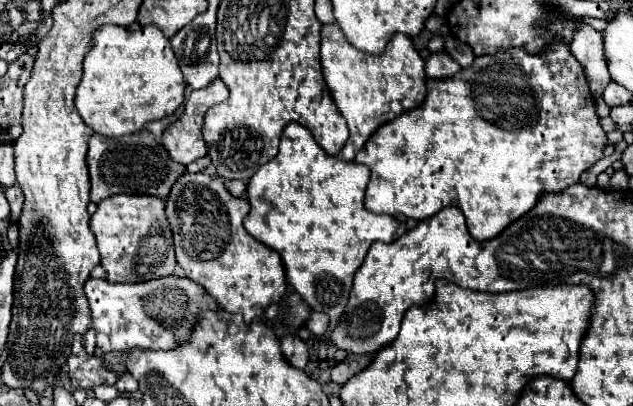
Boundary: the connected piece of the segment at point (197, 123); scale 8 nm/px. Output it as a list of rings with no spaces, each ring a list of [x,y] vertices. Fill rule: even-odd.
[[[215,79],[211,87],[193,90],[189,99],[185,101],[183,115],[163,131],[161,141],[173,161],[189,165],[199,157],[207,155],[207,147],[201,137],[205,113],[209,107],[225,101],[227,97],[229,90],[221,79]]]

